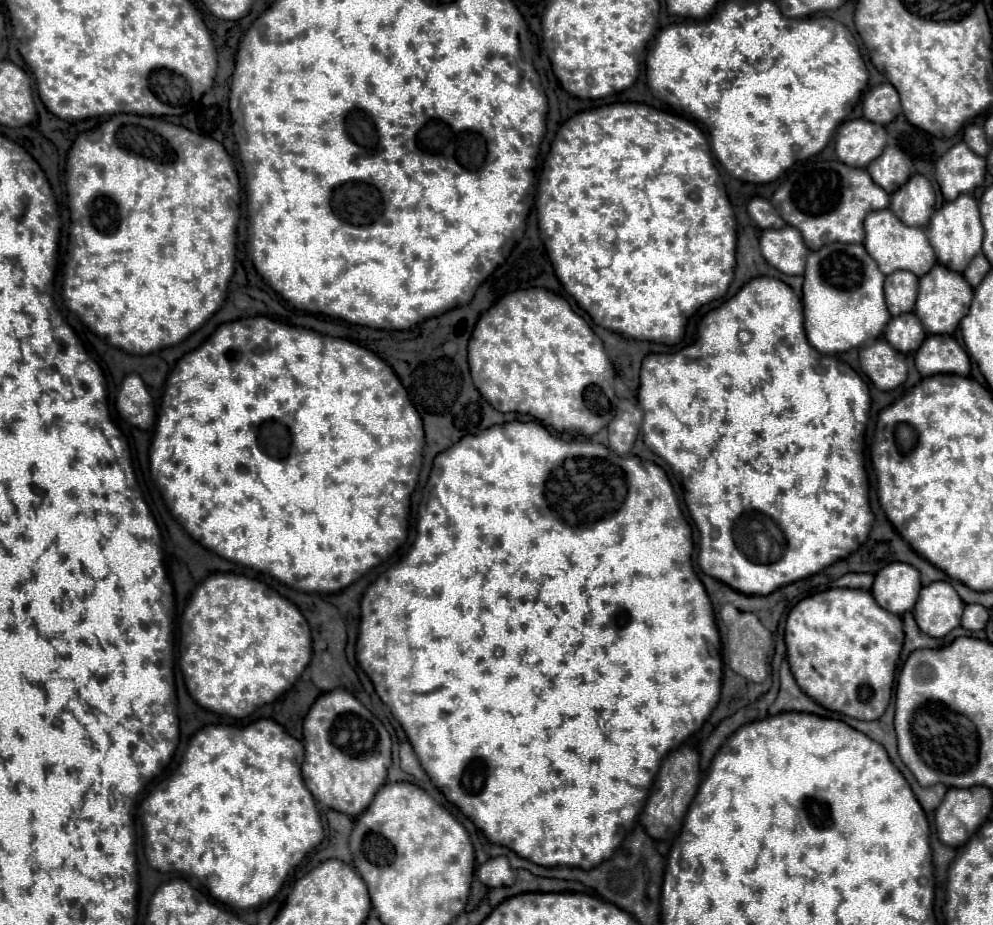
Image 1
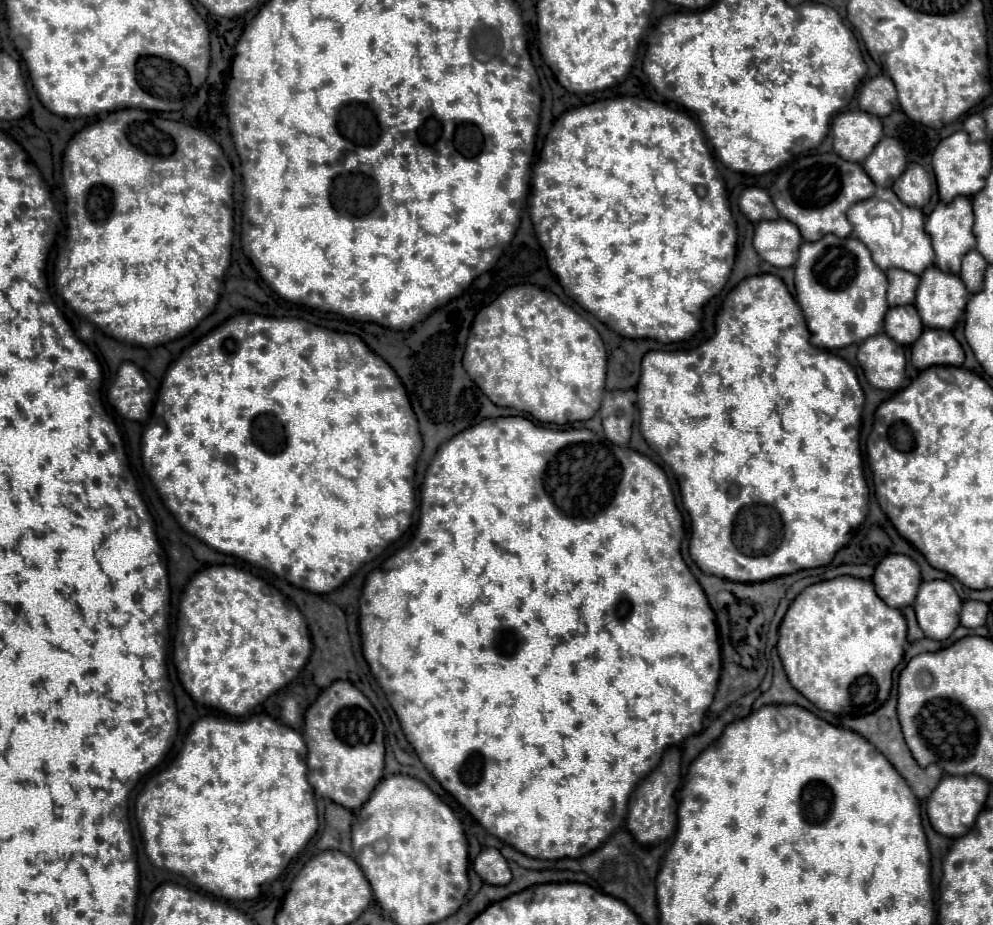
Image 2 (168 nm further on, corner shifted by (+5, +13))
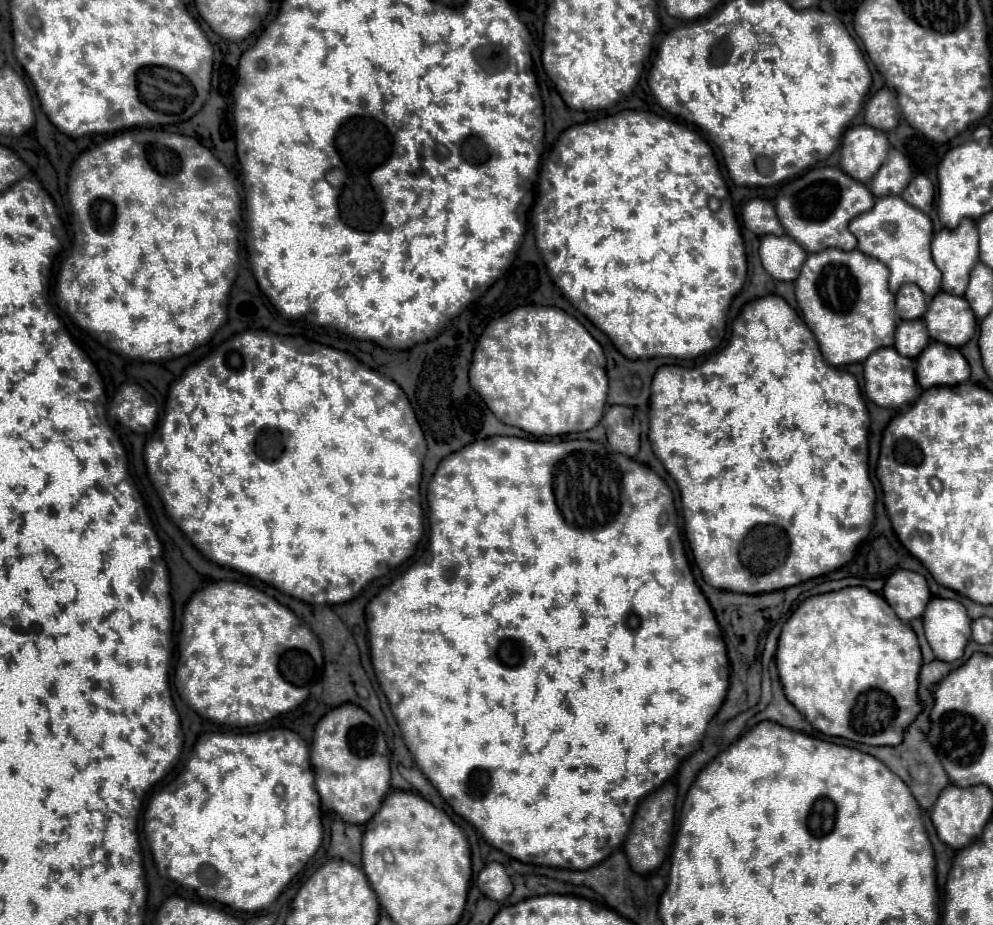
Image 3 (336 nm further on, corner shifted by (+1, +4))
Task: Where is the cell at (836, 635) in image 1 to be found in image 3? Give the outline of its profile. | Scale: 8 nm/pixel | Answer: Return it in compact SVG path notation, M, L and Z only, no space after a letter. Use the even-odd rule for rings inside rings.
M845 587L845 589L839 589L839 591L821 593L821 595L805 599L795 609L795 613L789 617L789 621L783 625L775 661L777 661L777 669L779 669L779 675L781 675L781 683L783 683L783 691L785 691L787 699L797 707L799 713L805 715L805 719L817 731L821 731L825 735L845 737L845 739L851 739L851 741L857 741L857 743L867 743L867 745L899 745L901 739L903 739L905 727L921 711L921 703L917 701L917 675L919 675L919 667L921 667L923 659L921 659L917 635L907 623L903 625L901 619L897 619L895 611L889 607L889 603L885 603L884 597L881 597L879 593L869 591L867 587Z

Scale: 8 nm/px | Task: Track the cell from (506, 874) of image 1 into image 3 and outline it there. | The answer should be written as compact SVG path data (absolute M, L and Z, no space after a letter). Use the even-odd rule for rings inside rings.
M497 861L483 867L477 877L477 887L481 893L493 901L505 901L513 893L513 883L505 873L505 867Z

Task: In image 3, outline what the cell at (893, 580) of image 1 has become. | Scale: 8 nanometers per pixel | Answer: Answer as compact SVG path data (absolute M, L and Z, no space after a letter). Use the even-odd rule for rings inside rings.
M897 569L885 581L883 597L901 621L911 621L923 615L925 603L929 603L931 593L923 575L907 569Z

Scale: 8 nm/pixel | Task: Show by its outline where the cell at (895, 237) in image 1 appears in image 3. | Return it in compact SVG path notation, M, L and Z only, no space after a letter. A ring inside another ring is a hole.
M899 195L879 197L871 211L857 215L849 223L849 231L857 237L859 251L881 259L889 267L889 289L893 293L905 283L915 283L929 297L941 289L941 271L931 257L931 219L923 211L917 211L917 207L909 207L909 203L905 203Z

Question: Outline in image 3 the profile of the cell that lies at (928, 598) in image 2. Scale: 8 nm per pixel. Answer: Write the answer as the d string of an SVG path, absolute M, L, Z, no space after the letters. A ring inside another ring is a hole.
M933 597L923 613L925 637L941 661L957 661L971 637L971 619L955 599Z

